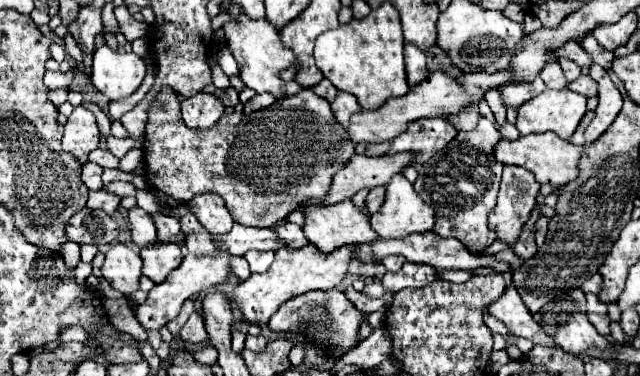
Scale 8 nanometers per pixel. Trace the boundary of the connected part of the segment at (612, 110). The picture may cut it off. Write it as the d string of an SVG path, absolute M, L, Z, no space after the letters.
M598 64L590 66L590 76L598 82L598 108L596 108L596 116L590 122L590 126L586 128L586 144L596 142L612 124L612 120L618 116L618 112L622 110L622 94L618 92L618 88L612 84L610 76L606 74L606 70Z

